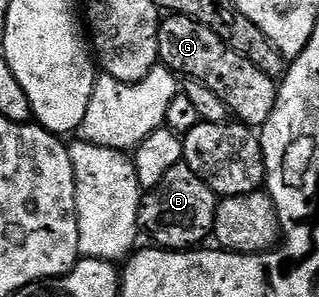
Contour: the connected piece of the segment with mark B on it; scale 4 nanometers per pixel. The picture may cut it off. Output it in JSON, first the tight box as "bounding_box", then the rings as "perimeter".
{"bounding_box":[138,164,219,250],"perimeter":[[[187,164],[172,166],[160,186],[149,189],[139,206],[138,226],[151,245],[167,250],[194,250],[214,231],[219,197]]]}

